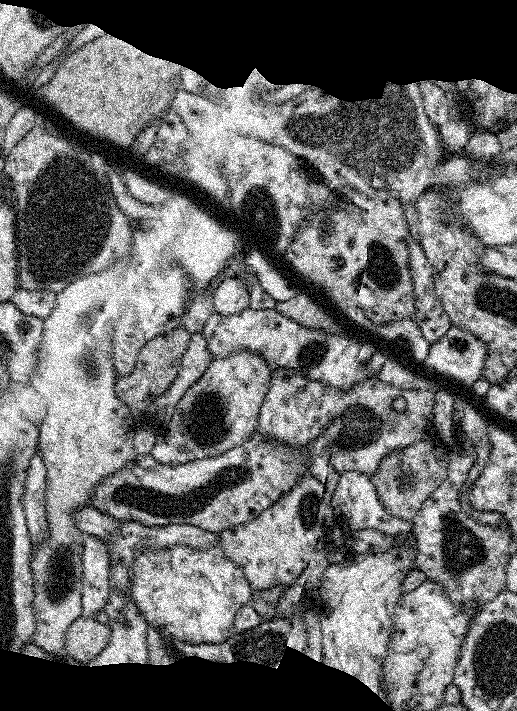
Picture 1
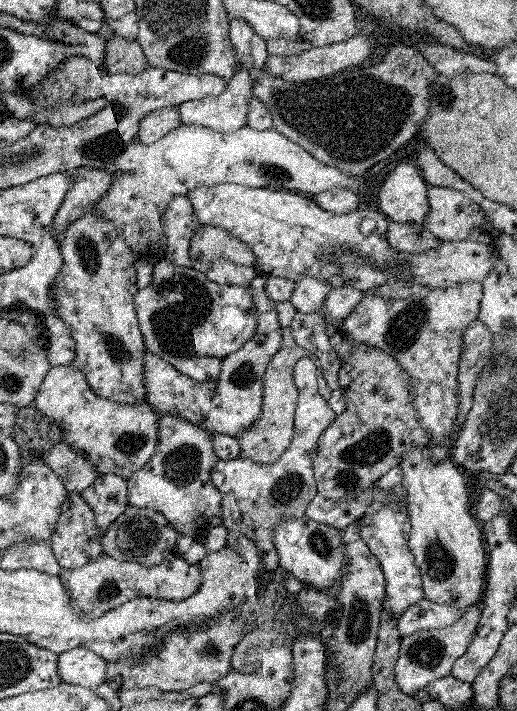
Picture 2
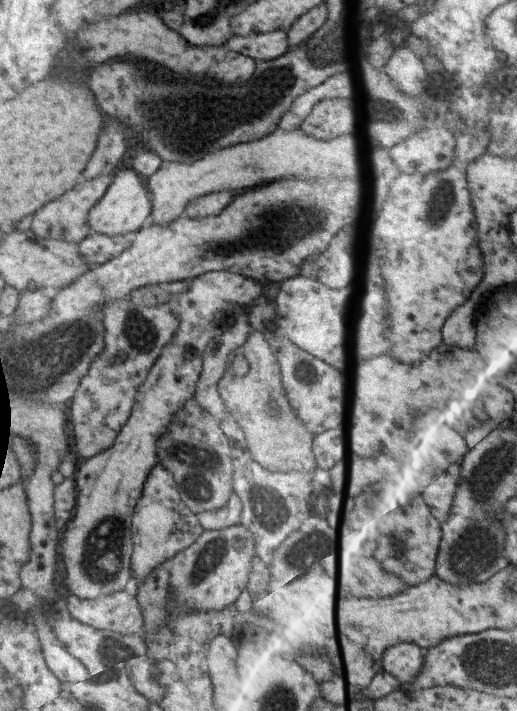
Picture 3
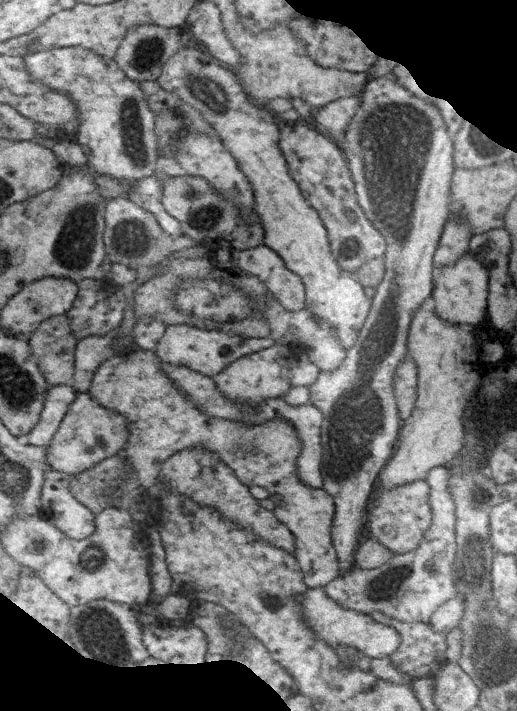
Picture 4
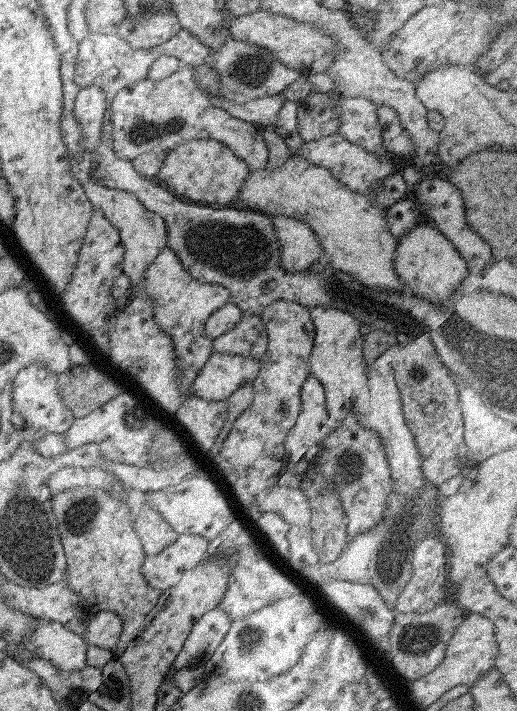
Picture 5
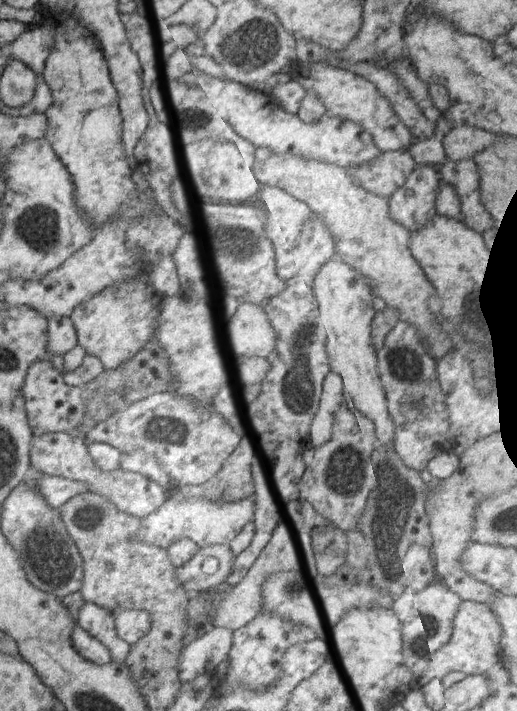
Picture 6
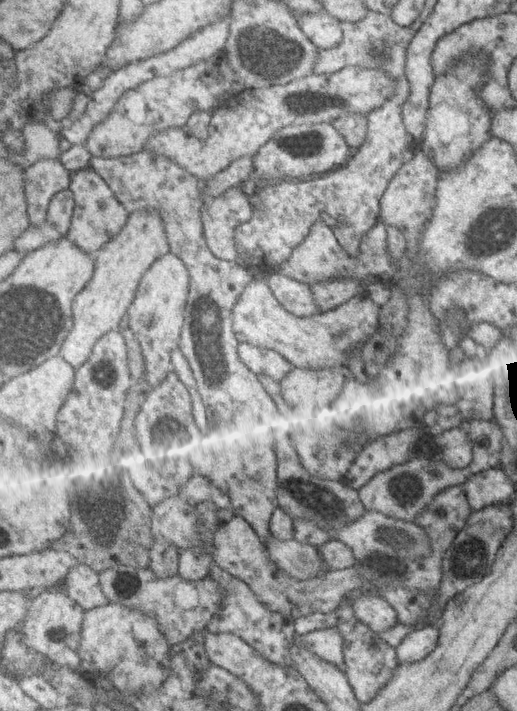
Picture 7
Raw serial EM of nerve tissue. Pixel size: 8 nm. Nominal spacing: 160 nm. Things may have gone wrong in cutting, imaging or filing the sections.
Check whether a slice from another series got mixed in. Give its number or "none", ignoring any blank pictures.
none

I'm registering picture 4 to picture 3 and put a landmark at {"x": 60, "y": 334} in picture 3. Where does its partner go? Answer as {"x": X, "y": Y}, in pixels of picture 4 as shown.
{"x": 399, "y": 185}

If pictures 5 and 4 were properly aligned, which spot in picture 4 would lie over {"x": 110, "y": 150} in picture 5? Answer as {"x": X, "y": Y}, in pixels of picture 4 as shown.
{"x": 361, "y": 594}

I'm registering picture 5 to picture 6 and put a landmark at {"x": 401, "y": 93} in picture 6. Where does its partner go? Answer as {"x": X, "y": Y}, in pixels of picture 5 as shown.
{"x": 400, "y": 115}

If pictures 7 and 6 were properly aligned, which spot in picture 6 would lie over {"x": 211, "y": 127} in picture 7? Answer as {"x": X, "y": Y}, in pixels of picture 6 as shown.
{"x": 297, "y": 122}

